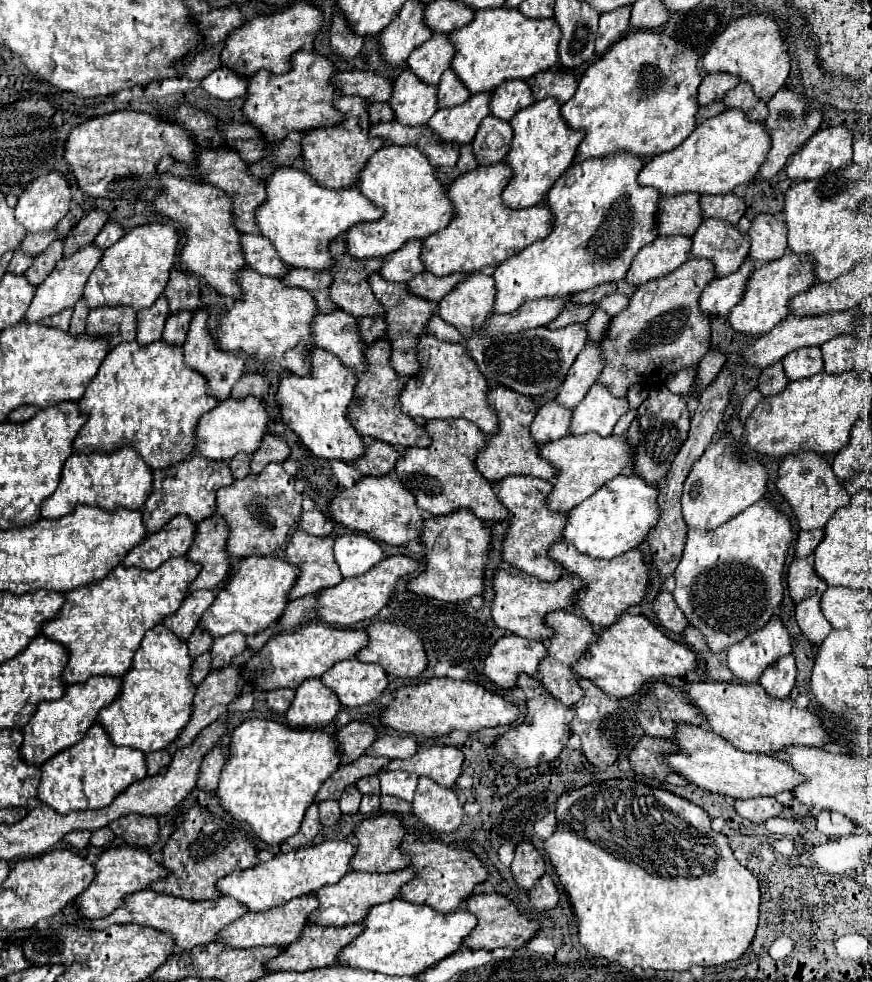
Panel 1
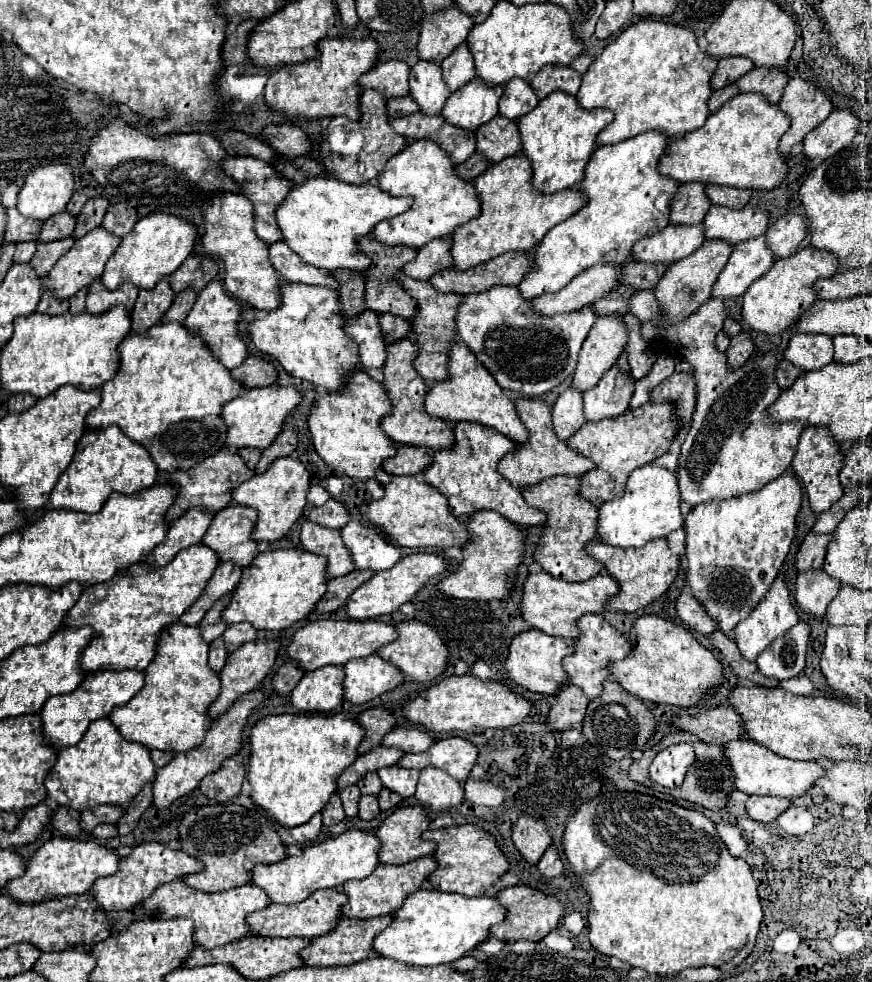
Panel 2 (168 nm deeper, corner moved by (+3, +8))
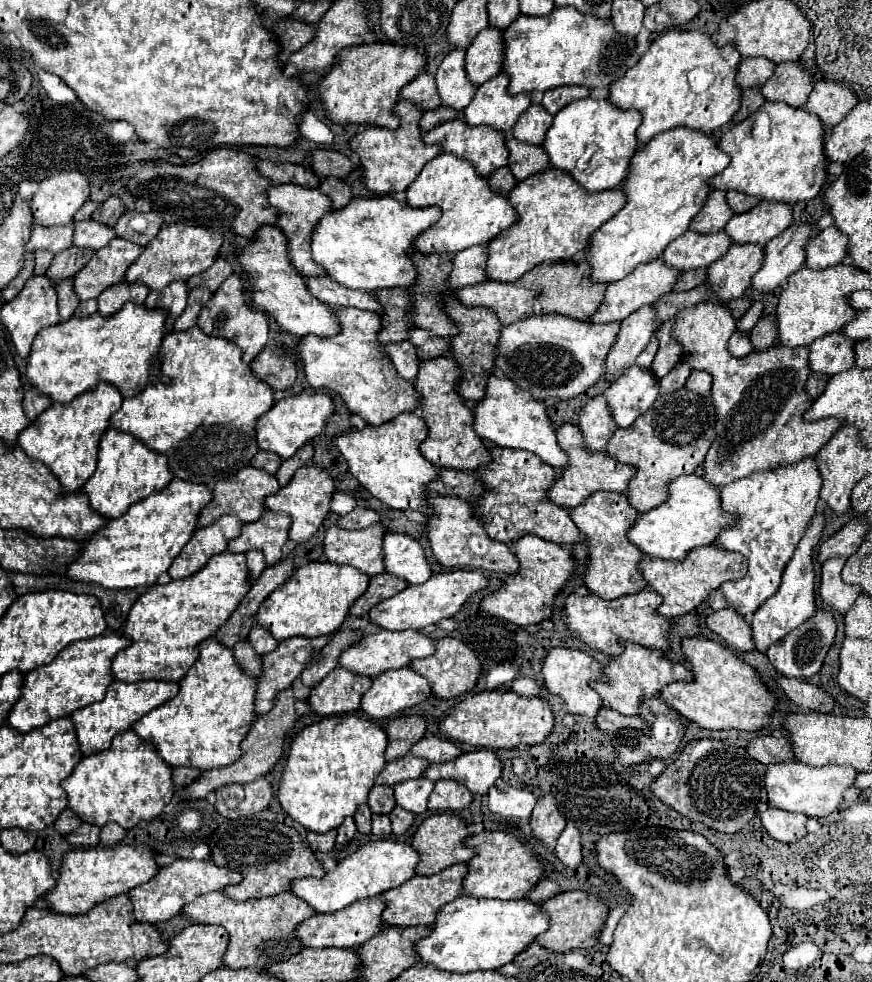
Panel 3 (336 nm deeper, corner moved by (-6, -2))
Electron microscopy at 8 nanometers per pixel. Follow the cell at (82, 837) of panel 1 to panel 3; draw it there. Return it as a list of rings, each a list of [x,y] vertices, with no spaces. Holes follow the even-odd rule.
[[[65,808],[59,818],[55,820],[55,830],[61,834],[61,836],[67,836],[71,834],[75,828],[79,828],[81,824],[81,818],[71,810],[71,808]]]

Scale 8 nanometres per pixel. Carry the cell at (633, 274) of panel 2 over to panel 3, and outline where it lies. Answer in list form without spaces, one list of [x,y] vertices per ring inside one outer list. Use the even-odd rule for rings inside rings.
[[[693,270],[693,272],[683,272],[681,276],[679,276],[679,280],[675,282],[675,286],[673,286],[673,290],[691,290],[691,288],[695,288],[695,286],[699,286],[701,282],[703,282],[703,278],[705,278],[705,272],[707,270]]]

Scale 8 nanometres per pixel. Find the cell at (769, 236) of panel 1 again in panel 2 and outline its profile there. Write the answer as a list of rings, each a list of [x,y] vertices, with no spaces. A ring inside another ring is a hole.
[[[786,214],[768,226],[766,238],[776,256],[792,256],[808,238],[808,220],[798,214]]]

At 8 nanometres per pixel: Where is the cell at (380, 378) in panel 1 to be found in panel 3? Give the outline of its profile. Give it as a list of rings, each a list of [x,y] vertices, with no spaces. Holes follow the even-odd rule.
[[[437,356],[419,364],[413,386],[419,392],[419,410],[423,412],[423,422],[427,426],[427,438],[419,444],[419,452],[439,468],[473,470],[489,460],[489,450],[473,432],[471,408],[465,406],[463,398],[455,392],[455,384],[459,380],[459,370],[455,366],[457,364],[449,356]]]

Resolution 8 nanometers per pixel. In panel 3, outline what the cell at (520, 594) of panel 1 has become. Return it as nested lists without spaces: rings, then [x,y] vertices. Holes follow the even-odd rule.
[[[641,590],[637,594],[619,596],[615,600],[601,600],[599,596],[579,596],[571,592],[565,598],[565,624],[571,636],[591,650],[605,652],[609,656],[617,656],[621,652],[621,642],[635,642],[647,648],[665,650],[667,648],[667,632],[671,628],[669,620],[657,614],[657,606],[661,604],[661,596],[653,590]]]

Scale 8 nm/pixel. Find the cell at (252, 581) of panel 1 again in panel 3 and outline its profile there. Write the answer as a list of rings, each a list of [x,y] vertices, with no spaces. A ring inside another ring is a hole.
[[[307,562],[297,566],[289,580],[267,596],[257,612],[257,624],[267,628],[275,640],[293,636],[315,638],[335,632],[347,616],[349,606],[367,590],[369,576],[357,572],[353,566],[339,566],[331,562]]]

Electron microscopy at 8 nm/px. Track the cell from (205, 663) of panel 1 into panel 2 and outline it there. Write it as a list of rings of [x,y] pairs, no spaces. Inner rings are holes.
[[[216,638],[210,644],[210,666],[212,666],[212,670],[220,672],[226,664],[226,658],[228,658],[228,652],[226,652],[226,646],[224,646],[224,638]]]

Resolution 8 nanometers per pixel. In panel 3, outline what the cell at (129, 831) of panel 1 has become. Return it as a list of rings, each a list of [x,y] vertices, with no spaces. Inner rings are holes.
[[[83,822],[77,830],[73,830],[65,840],[77,846],[85,846],[85,848],[95,848],[99,846],[99,832],[101,828],[97,824],[87,824]]]

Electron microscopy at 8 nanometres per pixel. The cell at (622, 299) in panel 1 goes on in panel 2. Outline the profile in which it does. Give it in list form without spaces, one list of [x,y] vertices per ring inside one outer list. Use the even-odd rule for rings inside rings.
[[[640,290],[630,300],[630,312],[642,322],[654,322],[660,338],[678,350],[678,354],[692,366],[698,384],[698,402],[692,414],[692,426],[680,448],[678,482],[680,494],[692,508],[718,500],[742,496],[746,492],[760,490],[770,480],[778,478],[796,454],[798,438],[804,430],[804,422],[772,422],[768,406],[776,402],[782,388],[776,384],[778,358],[774,352],[766,352],[758,358],[750,358],[740,368],[728,366],[726,352],[716,348],[716,334],[726,320],[726,308],[720,298],[710,298],[692,316],[672,324],[662,324],[662,308],[650,290]]]

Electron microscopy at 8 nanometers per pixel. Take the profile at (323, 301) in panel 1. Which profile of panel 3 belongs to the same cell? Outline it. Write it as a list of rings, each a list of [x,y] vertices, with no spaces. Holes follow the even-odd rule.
[[[385,288],[371,292],[373,298],[377,298],[379,304],[383,304],[383,314],[381,314],[381,330],[379,330],[379,342],[389,344],[389,342],[401,342],[407,340],[407,330],[411,324],[405,320],[405,312],[411,306],[411,296],[409,290],[405,288]]]

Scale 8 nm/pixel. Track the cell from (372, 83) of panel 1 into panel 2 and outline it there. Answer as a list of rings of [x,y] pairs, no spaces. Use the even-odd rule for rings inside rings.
[[[400,60],[382,62],[360,78],[360,86],[374,88],[382,92],[386,98],[406,96],[410,92],[408,74],[410,74],[410,66],[406,62],[400,62]]]

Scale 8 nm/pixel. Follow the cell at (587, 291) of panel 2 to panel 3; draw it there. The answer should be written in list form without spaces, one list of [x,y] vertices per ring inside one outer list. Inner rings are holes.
[[[651,260],[651,262],[639,264],[623,280],[607,284],[605,294],[603,294],[603,302],[599,304],[601,308],[597,308],[597,312],[591,316],[591,322],[621,322],[625,316],[629,316],[637,308],[641,308],[645,304],[653,304],[659,300],[659,296],[671,292],[677,278],[679,278],[679,270],[665,266],[663,260]]]

